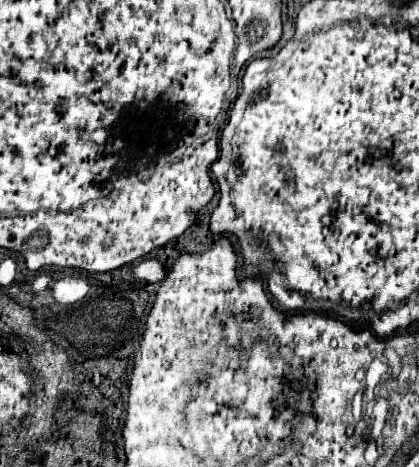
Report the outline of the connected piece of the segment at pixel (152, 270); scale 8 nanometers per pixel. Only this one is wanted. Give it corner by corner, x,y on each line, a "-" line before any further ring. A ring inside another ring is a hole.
145,260
141,262
133,274
139,280
147,280
147,282
161,282
167,276
167,264
161,260

